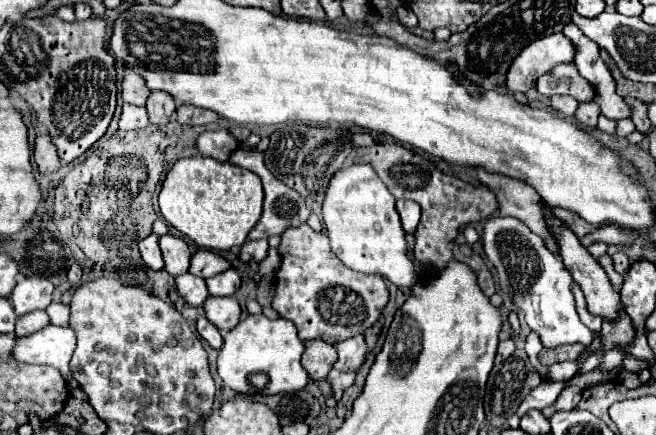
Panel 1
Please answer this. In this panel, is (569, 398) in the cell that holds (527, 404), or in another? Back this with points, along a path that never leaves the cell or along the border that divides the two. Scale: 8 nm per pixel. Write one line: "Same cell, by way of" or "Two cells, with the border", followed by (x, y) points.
Two cells, with the border (541, 410), (544, 410), (546, 407), (549, 407), (550, 405), (553, 405), (554, 401), (556, 401), (556, 399), (560, 396), (560, 393), (569, 384)

